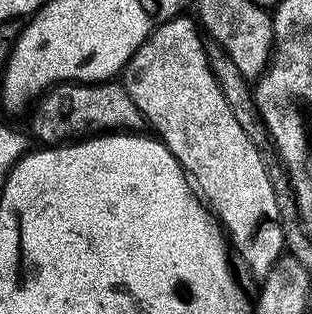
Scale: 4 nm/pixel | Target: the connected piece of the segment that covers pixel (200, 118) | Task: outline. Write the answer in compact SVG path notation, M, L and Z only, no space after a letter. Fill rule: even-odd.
M177 16L158 26L124 67L122 81L126 92L130 92L130 100L138 104L138 112L142 112L147 125L156 129L153 130L155 137L175 156L204 199L204 205L215 214L235 257L237 254L241 264L256 280L260 280L286 250L278 190L272 187L272 178L264 167L261 147L253 142L242 124L234 120L234 112L230 112L230 104L226 104L226 96L222 96L222 88L218 80L214 80L214 72L208 63L205 35L201 27L189 18Z

